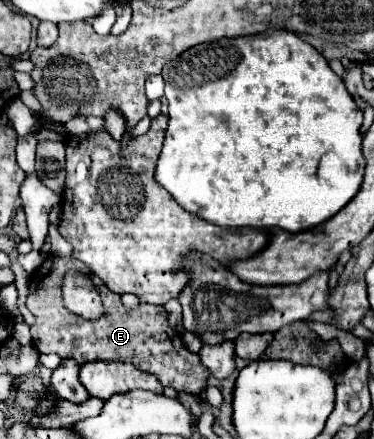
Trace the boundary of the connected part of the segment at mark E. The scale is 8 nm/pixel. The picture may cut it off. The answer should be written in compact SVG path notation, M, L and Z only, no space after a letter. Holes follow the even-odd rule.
M48 255L44 263L30 275L28 311L36 317L32 325L32 339L40 353L58 353L62 359L74 359L78 365L88 361L122 361L132 363L140 371L152 373L162 385L170 385L180 393L202 393L208 379L208 369L202 367L198 355L188 351L178 333L168 325L164 307L140 305L136 311L126 309L116 293L104 297L106 315L98 321L86 321L70 313L62 305L62 279L68 271L70 259ZM78 323L78 327L76 327Z

